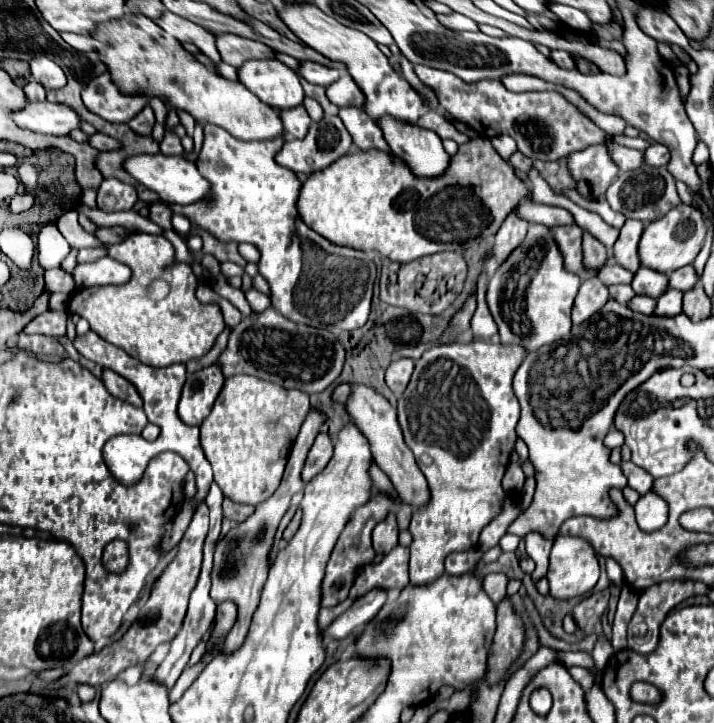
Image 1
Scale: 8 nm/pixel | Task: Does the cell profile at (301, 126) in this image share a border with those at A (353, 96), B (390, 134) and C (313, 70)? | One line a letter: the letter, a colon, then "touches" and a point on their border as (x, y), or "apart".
A: apart
B: apart
C: apart

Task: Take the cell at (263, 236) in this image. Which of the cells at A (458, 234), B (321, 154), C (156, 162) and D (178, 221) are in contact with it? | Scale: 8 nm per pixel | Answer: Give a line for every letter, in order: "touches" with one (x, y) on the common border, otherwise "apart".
A: touches (321, 234)
B: touches (281, 164)
C: touches (196, 201)
D: touches (184, 216)

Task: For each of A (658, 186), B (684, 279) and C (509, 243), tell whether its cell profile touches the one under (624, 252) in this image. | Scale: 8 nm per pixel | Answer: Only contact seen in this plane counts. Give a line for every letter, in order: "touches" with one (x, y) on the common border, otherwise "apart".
A: touches (636, 219)
B: apart
C: apart

